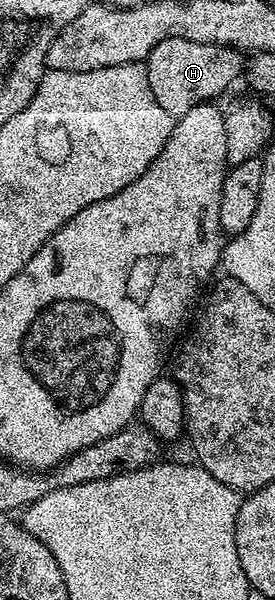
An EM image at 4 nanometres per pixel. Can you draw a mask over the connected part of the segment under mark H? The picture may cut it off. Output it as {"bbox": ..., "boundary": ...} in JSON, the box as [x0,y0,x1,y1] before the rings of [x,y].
{"bbox":[145,39,244,119],"boundary":[[[164,39],[152,47],[146,56],[145,66],[148,83],[152,87],[152,95],[168,111],[171,119],[188,115],[192,107],[213,102],[234,80],[244,73],[244,57],[236,49],[226,45],[209,45],[208,43],[192,43],[192,39]]]}

